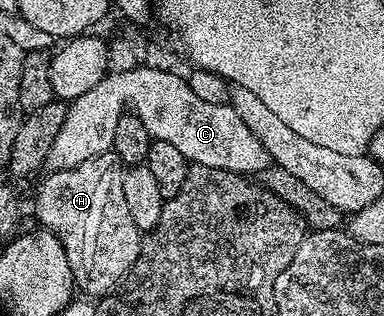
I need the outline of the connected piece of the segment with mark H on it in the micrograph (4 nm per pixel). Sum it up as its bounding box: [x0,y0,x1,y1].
[37,150,143,298]

